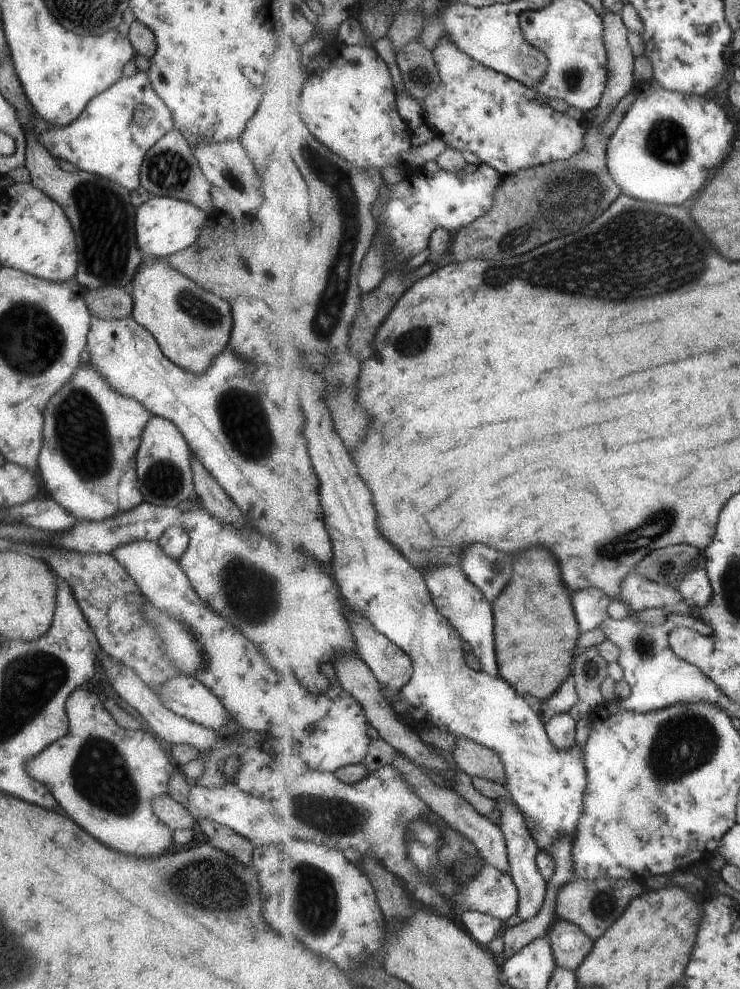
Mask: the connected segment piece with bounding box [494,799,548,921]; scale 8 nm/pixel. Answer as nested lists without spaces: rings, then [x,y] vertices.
[[[495,799],[494,801],[498,803],[501,810],[500,827],[508,844],[508,855],[512,864],[510,875],[516,882],[518,893],[520,894],[520,905],[518,906],[517,915],[523,921],[528,921],[540,913],[540,908],[545,904],[548,893],[548,882],[541,874],[537,862],[540,846],[537,844],[532,832],[527,830],[528,826],[525,824],[523,814],[521,814],[519,808],[516,810],[513,804],[507,804],[507,802],[503,802],[500,799]]]

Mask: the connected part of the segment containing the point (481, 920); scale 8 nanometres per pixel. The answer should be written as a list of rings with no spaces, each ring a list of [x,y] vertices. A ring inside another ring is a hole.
[[[464,911],[457,920],[484,947],[491,944],[497,936],[501,936],[505,929],[499,919],[479,911]]]

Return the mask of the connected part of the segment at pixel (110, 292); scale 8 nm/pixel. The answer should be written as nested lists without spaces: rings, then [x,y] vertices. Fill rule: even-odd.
[[[105,284],[86,290],[82,297],[91,317],[124,319],[131,312],[132,298],[123,287]]]

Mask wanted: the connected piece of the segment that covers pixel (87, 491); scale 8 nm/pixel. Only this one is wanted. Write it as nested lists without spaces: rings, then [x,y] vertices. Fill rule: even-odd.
[[[89,364],[79,365],[73,371],[71,380],[69,380],[61,390],[57,390],[57,394],[53,394],[53,398],[48,400],[47,408],[45,408],[45,412],[43,412],[43,440],[41,440],[43,444],[41,445],[36,458],[36,468],[37,474],[41,477],[41,482],[43,482],[43,486],[45,486],[47,492],[49,492],[49,496],[51,496],[57,504],[61,504],[71,516],[75,516],[77,520],[97,521],[102,518],[109,518],[110,516],[117,514],[117,512],[126,511],[137,506],[143,500],[141,493],[139,492],[136,474],[134,472],[134,454],[136,453],[138,442],[140,441],[141,431],[144,429],[146,422],[151,416],[153,415],[137,401],[134,401],[132,398],[122,397],[111,389],[106,383],[106,380],[100,374],[97,374],[97,371],[93,370],[93,367],[89,366]]]

